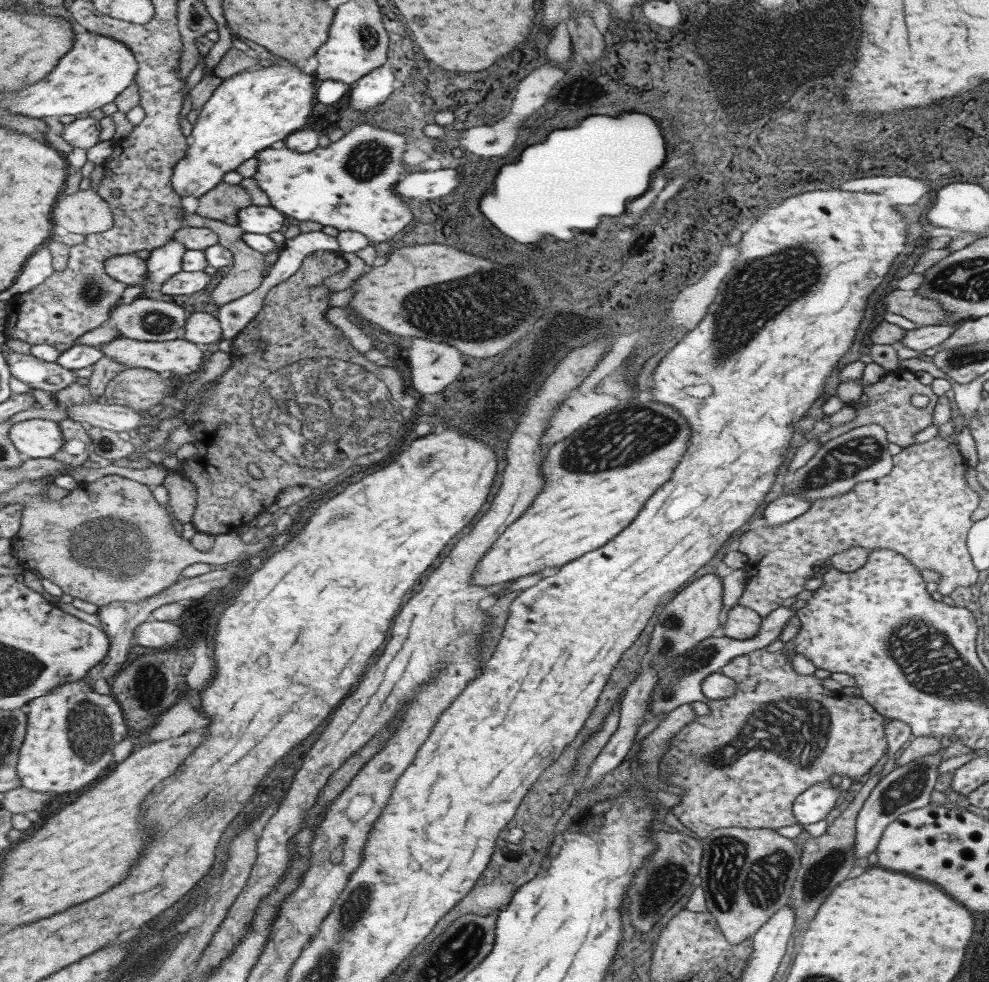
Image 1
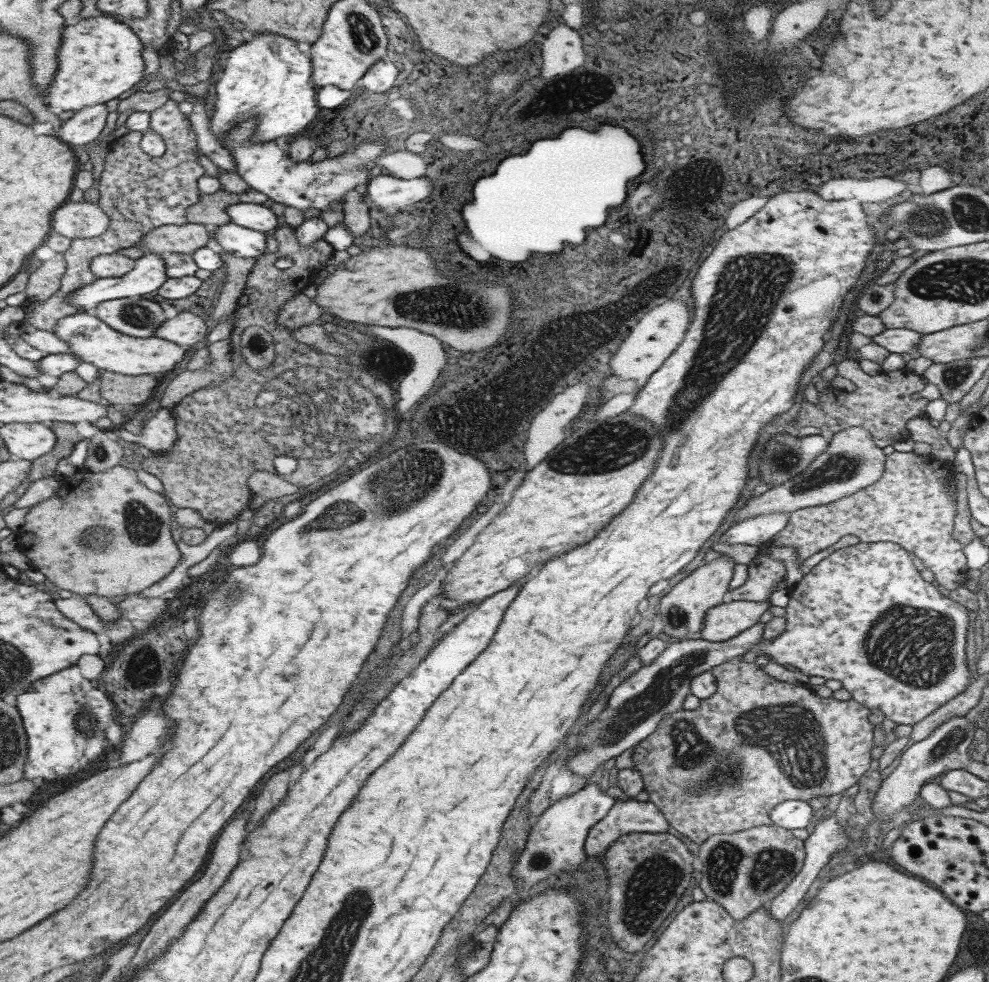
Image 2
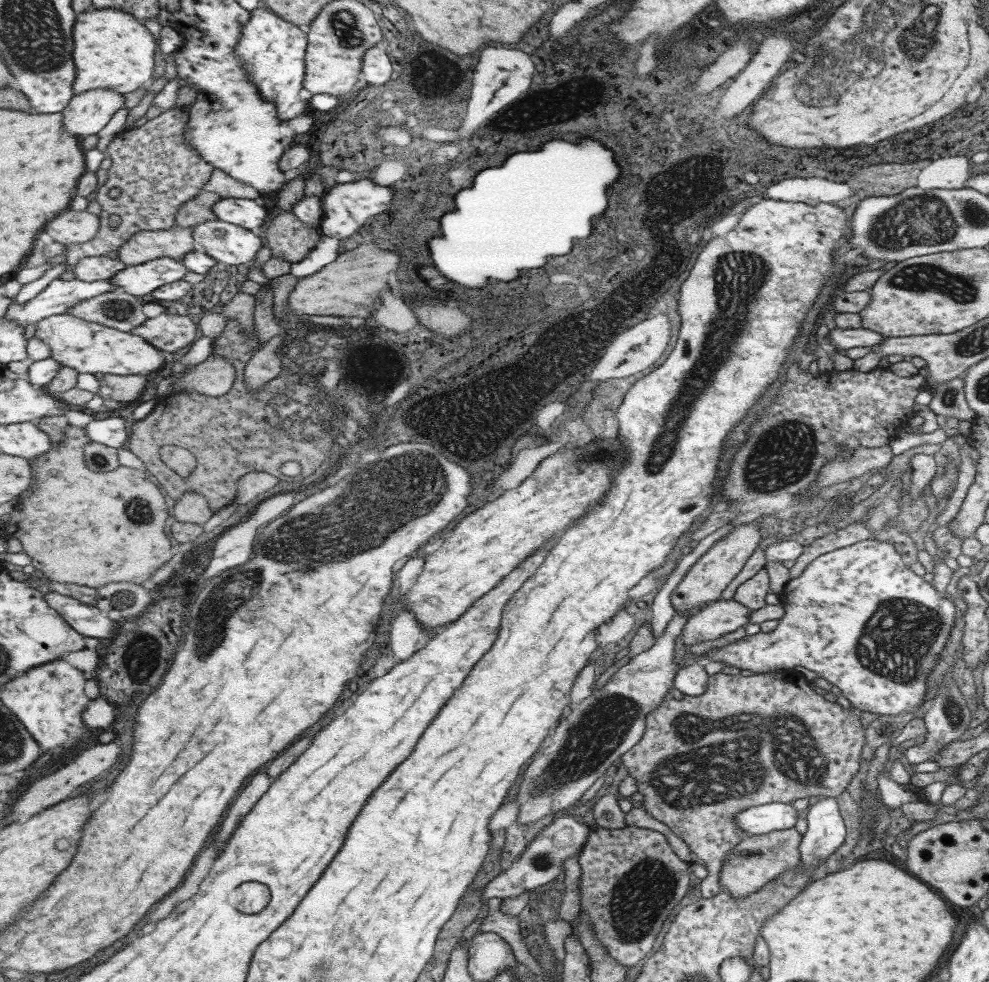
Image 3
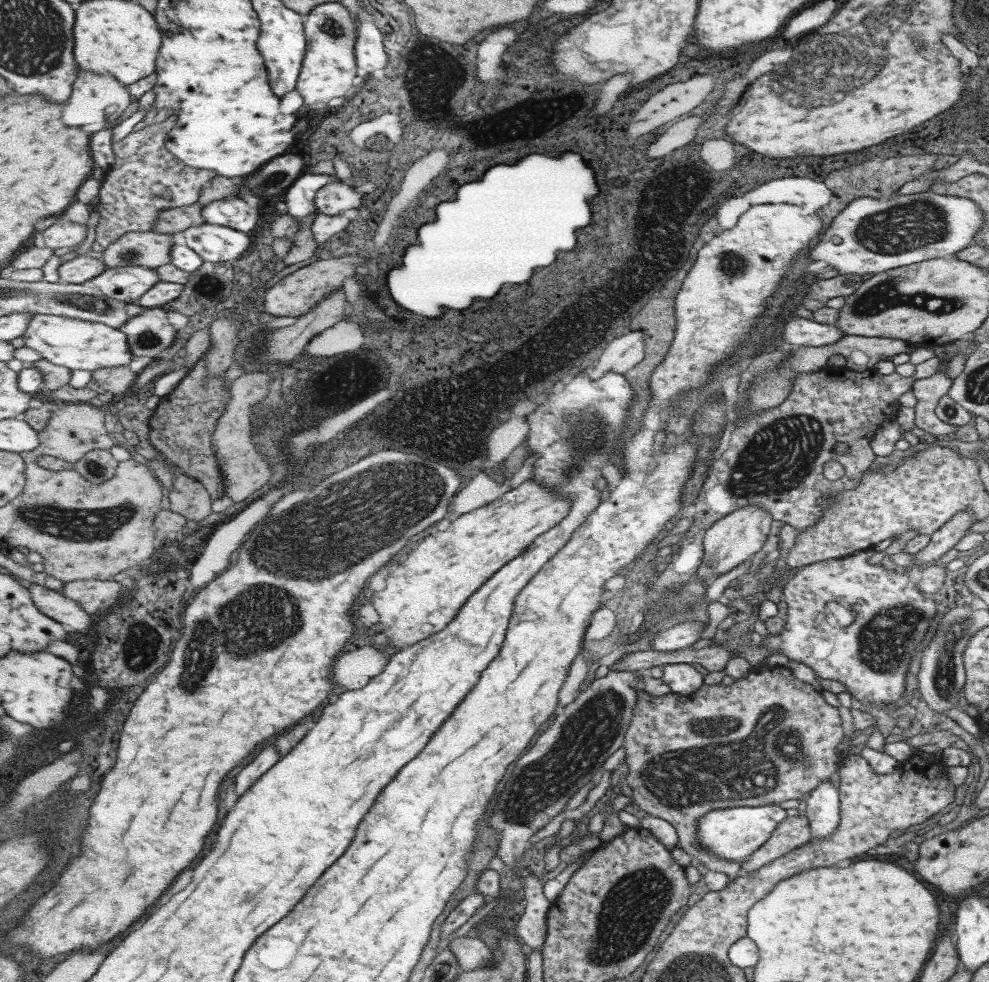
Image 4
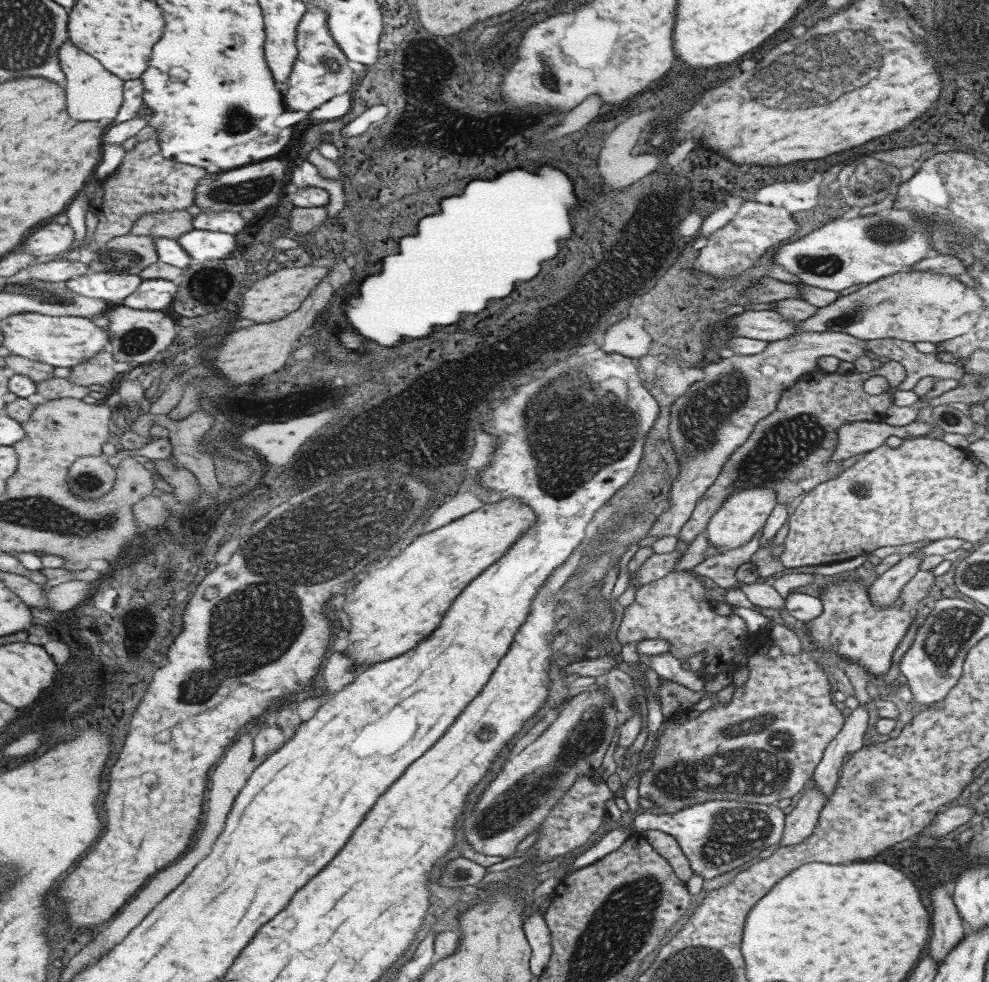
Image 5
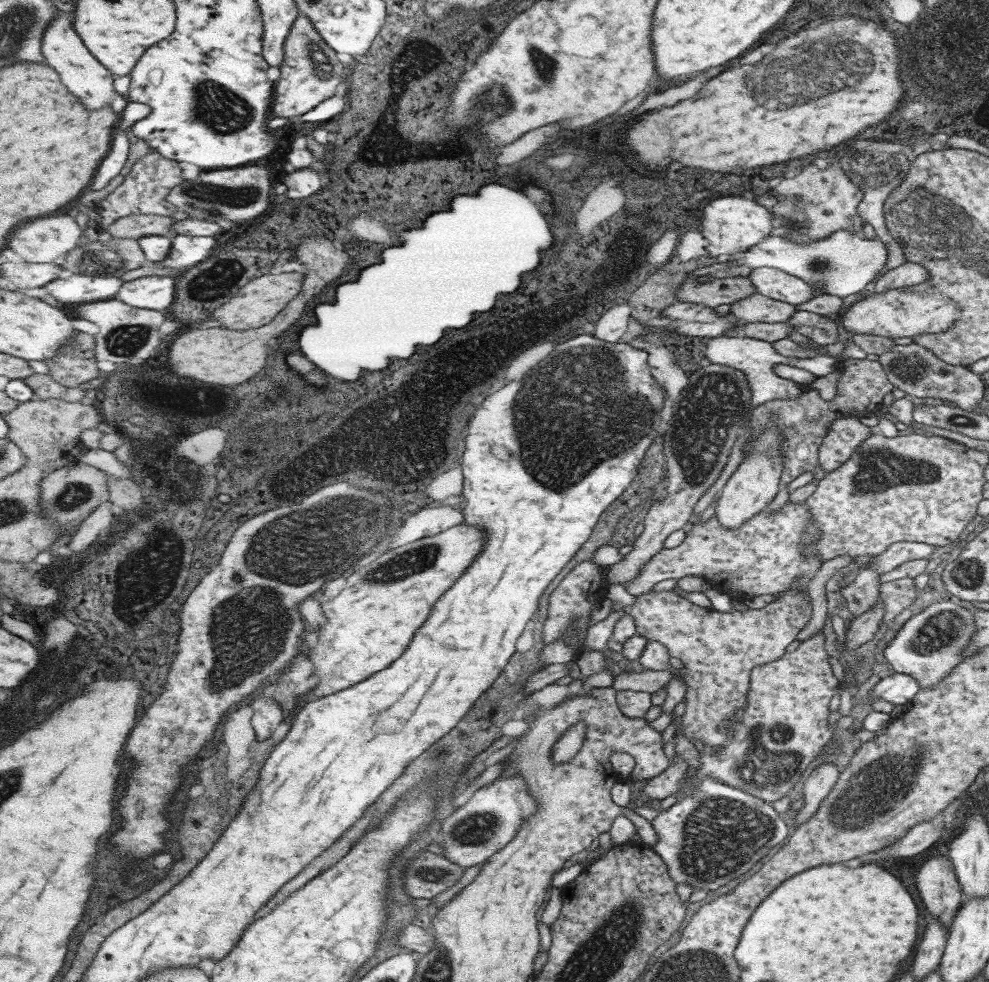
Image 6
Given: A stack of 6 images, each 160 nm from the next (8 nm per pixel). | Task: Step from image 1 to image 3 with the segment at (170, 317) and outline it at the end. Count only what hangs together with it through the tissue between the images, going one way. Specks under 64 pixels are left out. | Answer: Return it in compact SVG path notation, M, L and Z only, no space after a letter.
M119 288L90 299L82 300L72 306L68 312L94 323L107 325L123 332L132 332L134 328L146 322L147 314L143 312L140 297L123 292Z

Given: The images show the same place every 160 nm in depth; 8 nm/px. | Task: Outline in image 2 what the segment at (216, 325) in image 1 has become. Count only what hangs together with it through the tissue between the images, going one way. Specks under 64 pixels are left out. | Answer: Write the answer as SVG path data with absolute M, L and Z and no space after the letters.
M183 311L161 324L154 336L189 348L193 344L207 340L209 334L209 326L200 315Z

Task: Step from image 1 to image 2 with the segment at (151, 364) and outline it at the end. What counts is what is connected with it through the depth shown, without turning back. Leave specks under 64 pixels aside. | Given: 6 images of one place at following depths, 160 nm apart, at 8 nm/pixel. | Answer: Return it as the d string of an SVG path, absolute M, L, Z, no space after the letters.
M93 312L66 316L59 322L54 333L70 344L70 352L78 356L79 360L98 366L102 372L110 371L130 376L160 376L164 372L173 370L187 356L187 347L155 336L139 338L123 334L111 328Z

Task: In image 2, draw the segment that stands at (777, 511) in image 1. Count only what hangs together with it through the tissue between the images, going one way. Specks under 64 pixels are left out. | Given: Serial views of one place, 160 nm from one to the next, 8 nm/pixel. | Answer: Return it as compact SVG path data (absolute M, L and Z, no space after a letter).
M778 512L777 514L760 514L737 522L727 528L719 542L723 544L749 544L749 546L764 546L771 538L781 532L787 525L788 513Z

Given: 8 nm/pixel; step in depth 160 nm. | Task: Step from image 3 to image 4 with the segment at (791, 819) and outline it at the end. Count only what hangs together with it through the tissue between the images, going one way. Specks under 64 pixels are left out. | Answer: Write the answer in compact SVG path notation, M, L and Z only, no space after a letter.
M756 805L722 808L709 811L698 818L696 840L698 844L725 860L742 860L753 854L775 830L785 815L785 809L777 805Z

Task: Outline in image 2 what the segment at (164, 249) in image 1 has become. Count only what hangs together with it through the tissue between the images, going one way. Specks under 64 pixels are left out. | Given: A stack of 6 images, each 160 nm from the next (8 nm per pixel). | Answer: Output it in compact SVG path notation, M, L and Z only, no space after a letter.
M144 254L139 257L135 268L128 272L125 276L119 278L97 278L94 283L88 284L85 287L79 287L77 291L70 292L68 296L68 302L78 306L78 308L84 308L87 312L93 312L99 303L117 300L129 297L140 297L143 294L151 294L155 290L159 290L165 282L167 282L168 276L166 266L164 263L164 257L161 254Z

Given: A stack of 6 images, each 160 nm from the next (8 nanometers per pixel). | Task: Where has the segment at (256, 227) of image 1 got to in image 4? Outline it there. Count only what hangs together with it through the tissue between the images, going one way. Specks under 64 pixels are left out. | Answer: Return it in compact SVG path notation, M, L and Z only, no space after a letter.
M229 197L215 201L204 207L203 214L207 224L218 224L239 230L251 232L255 230L261 214L258 208L251 208L245 200Z

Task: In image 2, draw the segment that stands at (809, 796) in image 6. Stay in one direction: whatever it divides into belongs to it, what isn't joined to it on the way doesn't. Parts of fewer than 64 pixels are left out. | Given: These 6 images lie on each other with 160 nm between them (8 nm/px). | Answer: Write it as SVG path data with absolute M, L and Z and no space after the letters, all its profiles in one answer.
M769 825L756 826L733 834L714 834L699 845L695 859L701 874L698 886L704 892L705 899L715 901L731 918L741 920L750 915L750 912L769 905L770 900L791 882L801 868L804 852L802 840L793 837L791 831Z

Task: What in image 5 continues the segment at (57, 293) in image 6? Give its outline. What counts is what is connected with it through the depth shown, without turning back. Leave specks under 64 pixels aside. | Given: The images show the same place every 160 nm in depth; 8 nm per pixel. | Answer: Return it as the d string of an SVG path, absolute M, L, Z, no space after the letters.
M90 272L68 280L66 287L83 296L101 298L111 304L121 304L143 281L137 274Z

